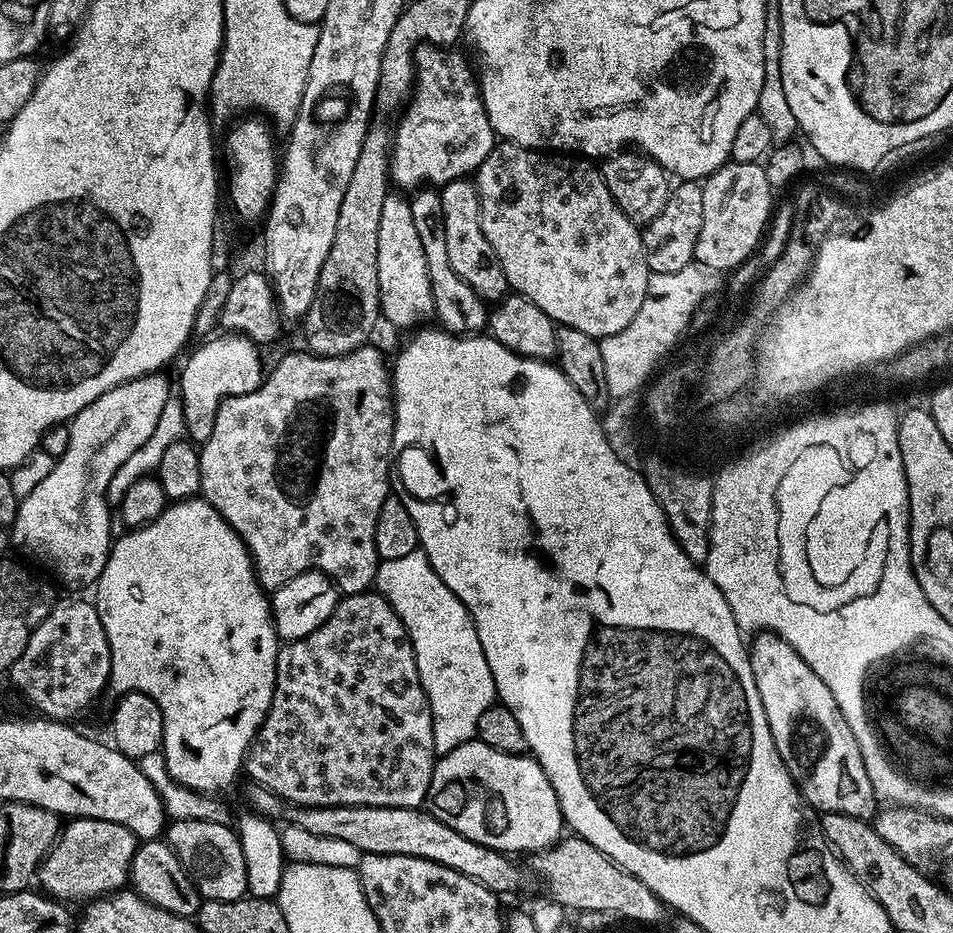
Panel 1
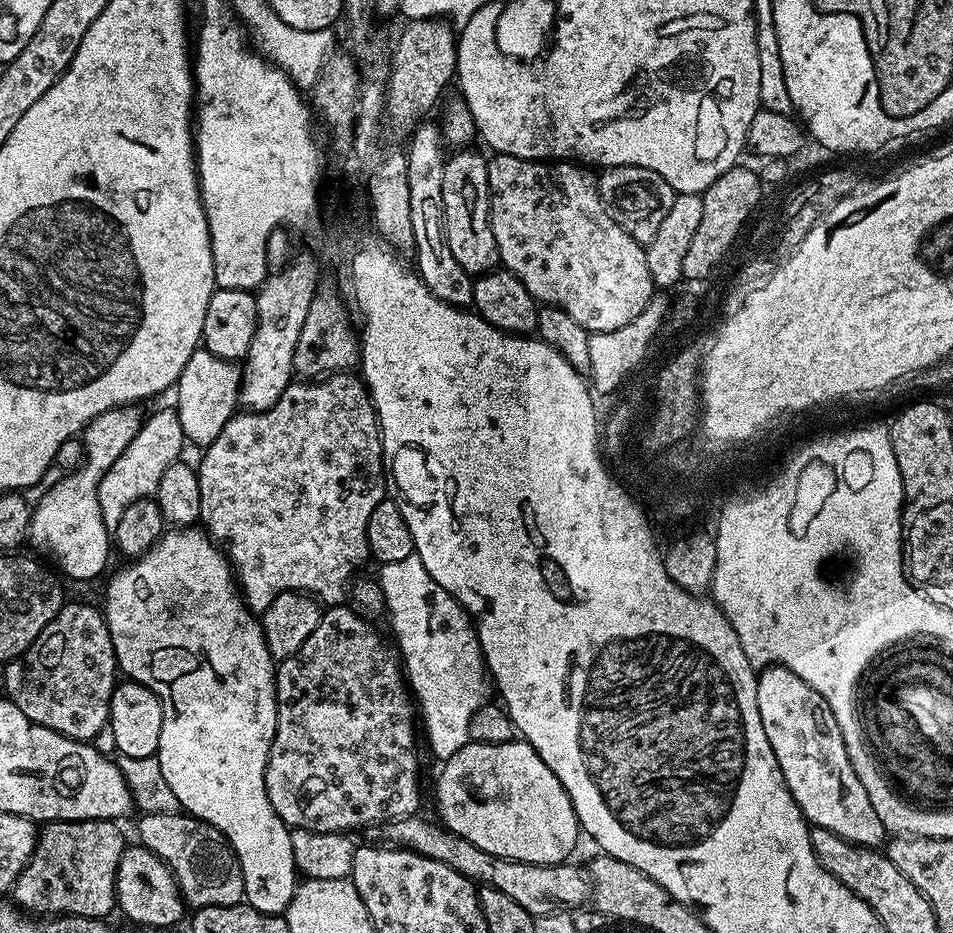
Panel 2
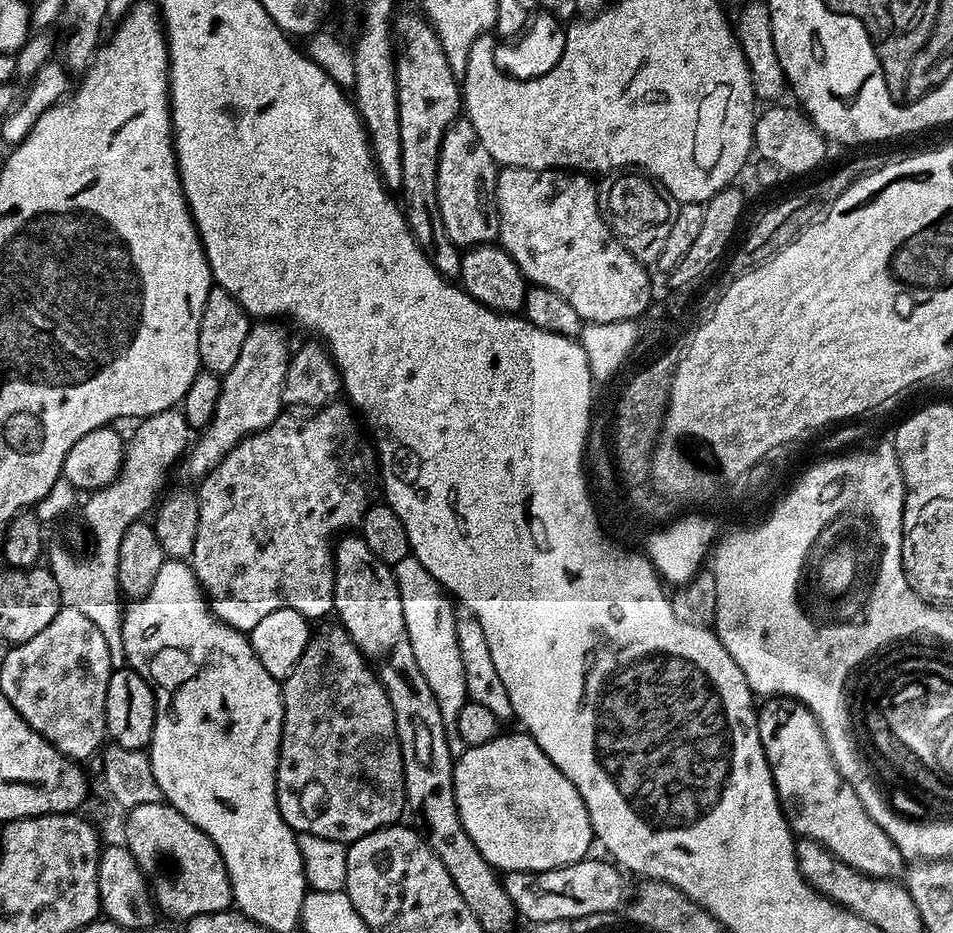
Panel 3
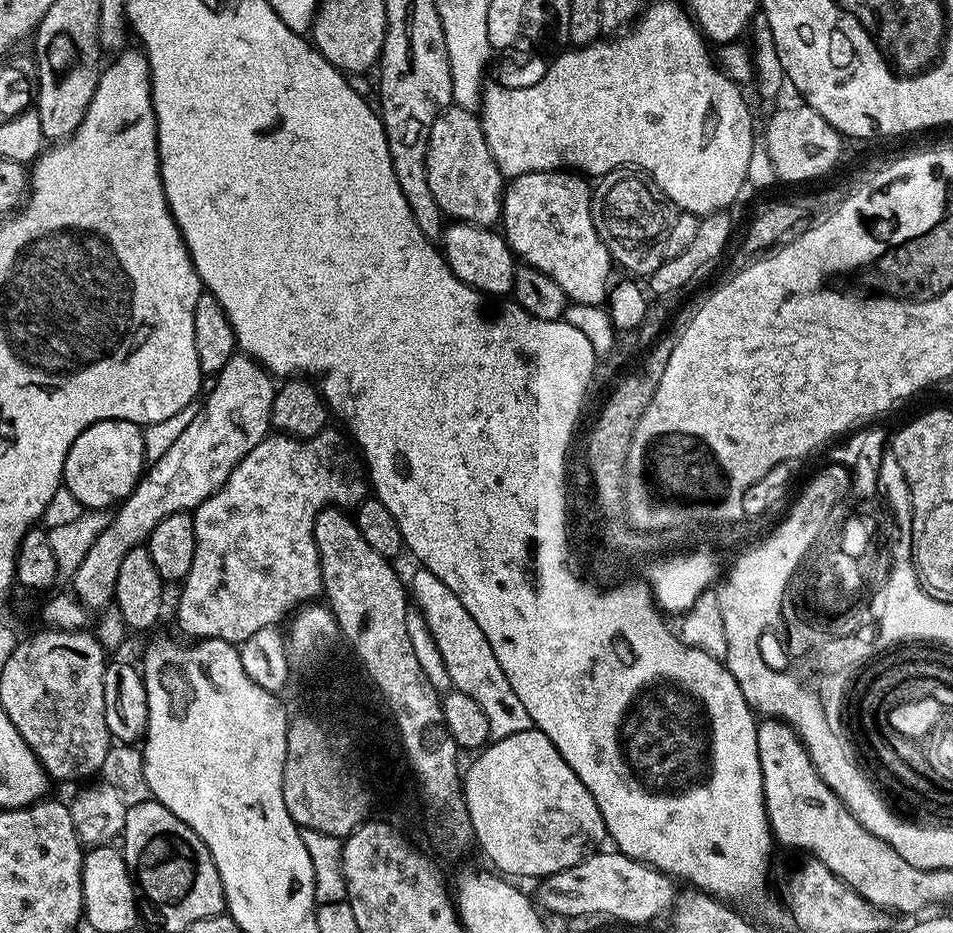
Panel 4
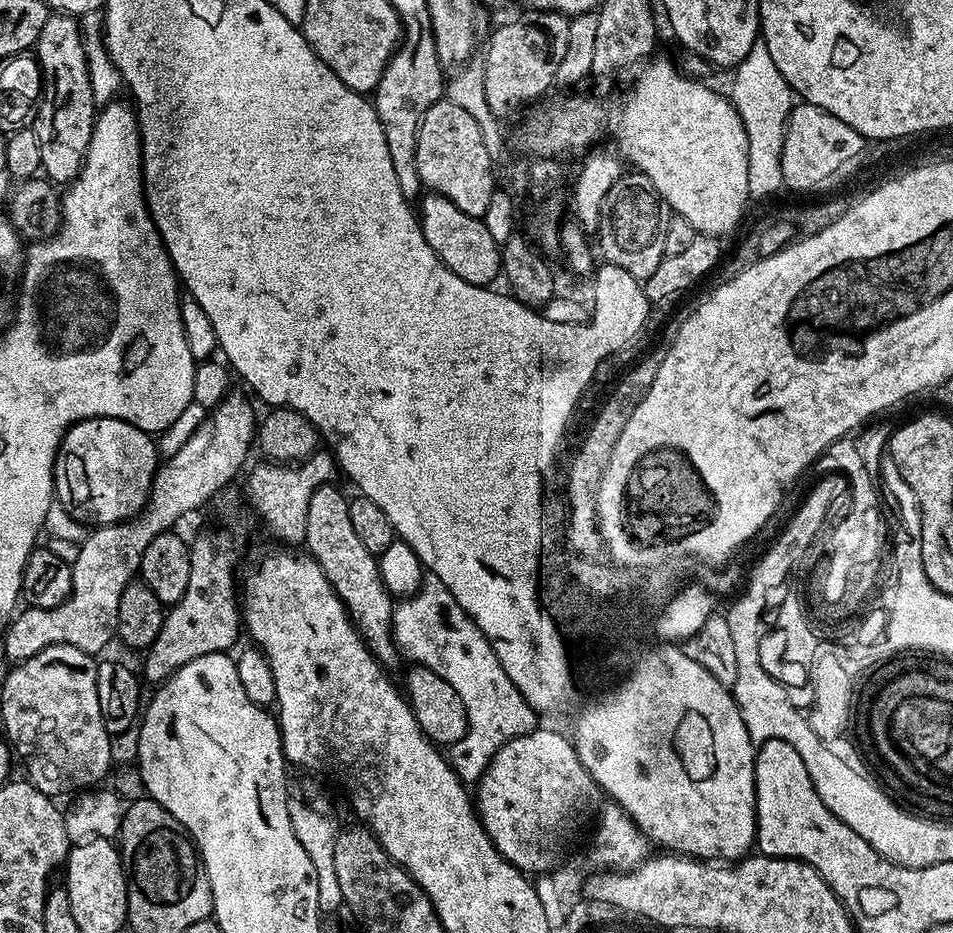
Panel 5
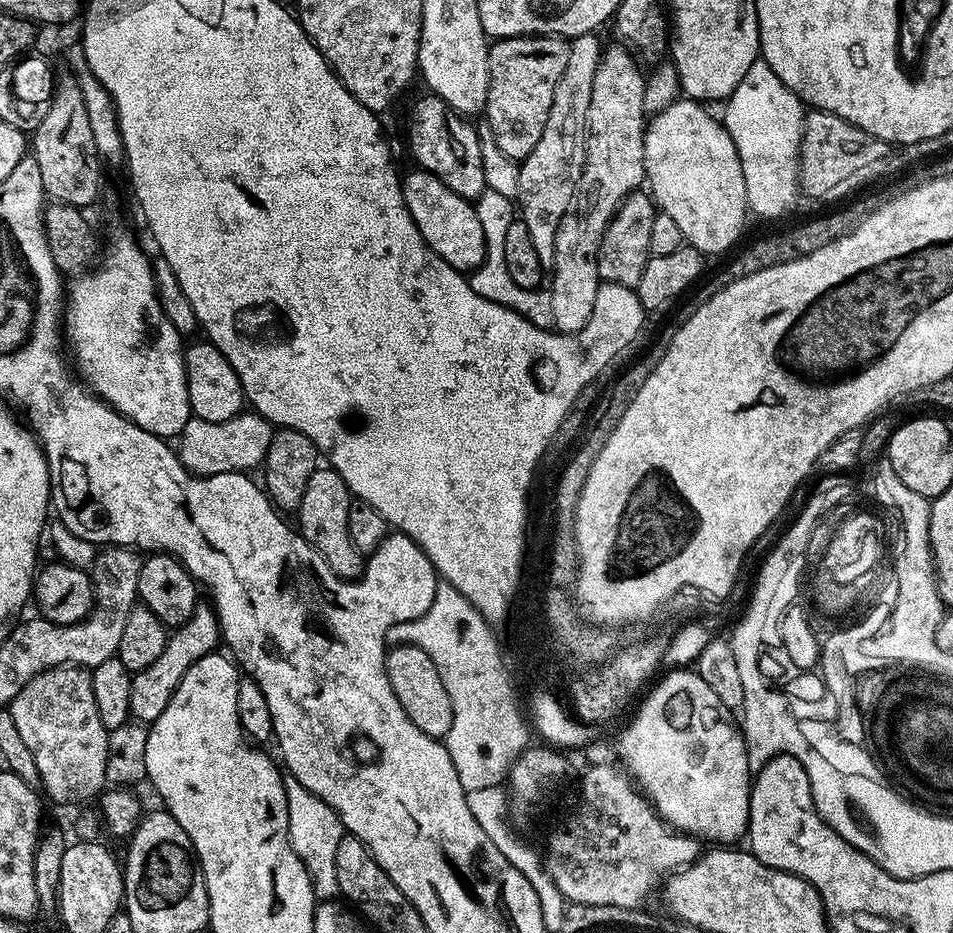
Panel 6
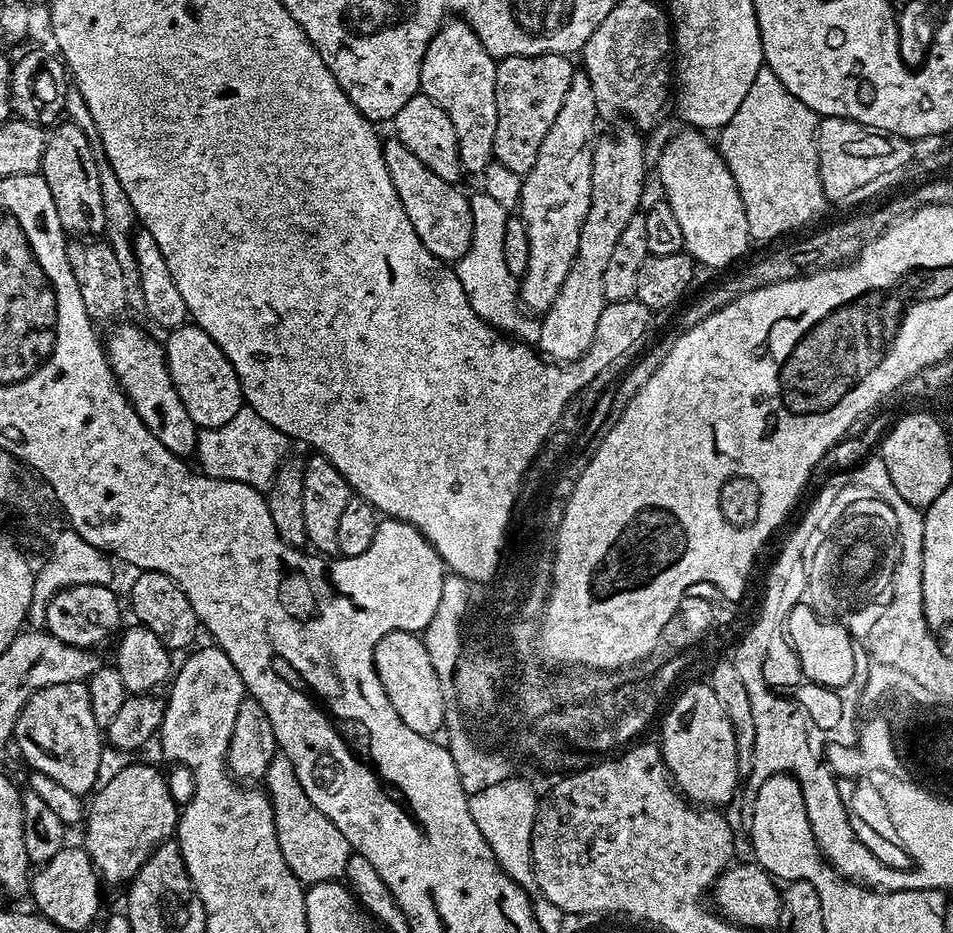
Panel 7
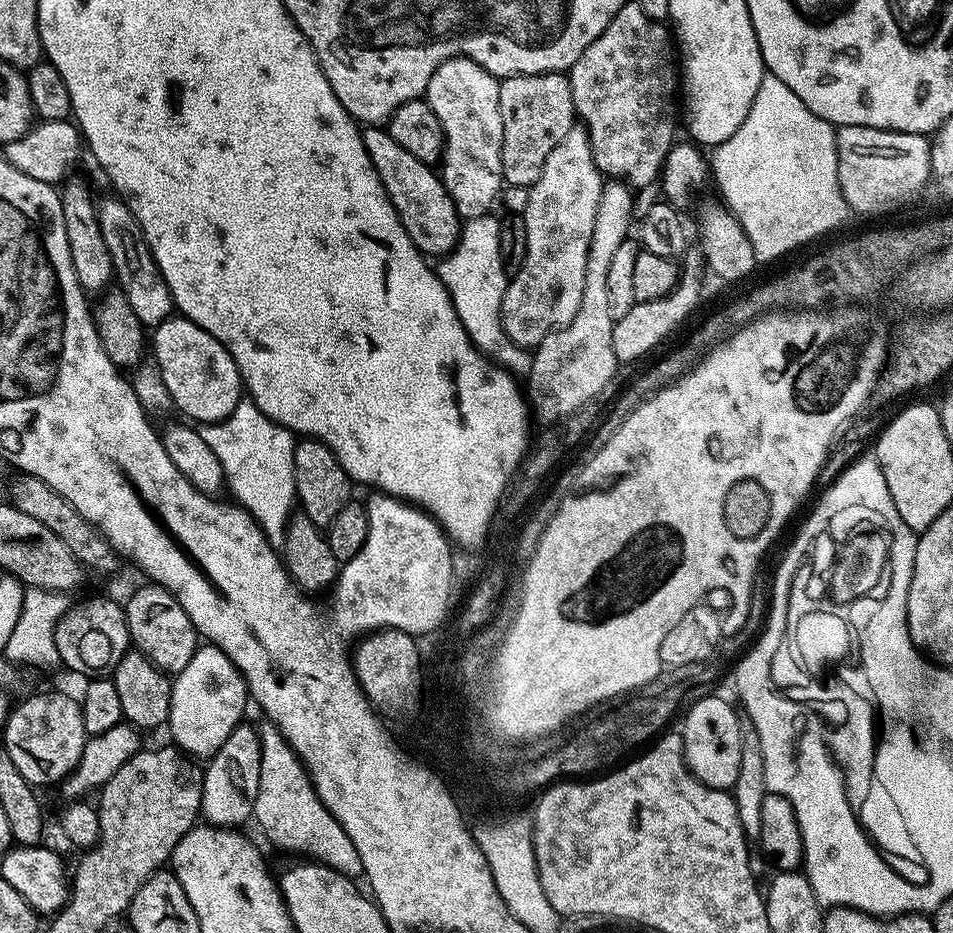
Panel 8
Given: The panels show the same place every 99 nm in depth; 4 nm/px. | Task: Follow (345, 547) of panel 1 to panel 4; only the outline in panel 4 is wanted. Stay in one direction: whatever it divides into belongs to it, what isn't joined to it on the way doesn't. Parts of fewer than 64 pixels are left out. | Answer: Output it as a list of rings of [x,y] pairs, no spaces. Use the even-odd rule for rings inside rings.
[[[325,430],[314,437],[306,437],[304,439],[283,434],[269,434],[265,436],[262,442],[258,442],[258,446],[254,446],[254,450],[250,450],[250,454],[246,454],[246,458],[242,458],[242,462],[238,462],[238,466],[234,466],[230,478],[226,478],[224,485],[213,496],[206,498],[206,502],[202,502],[194,509],[192,512],[194,538],[196,539],[194,562],[190,562],[190,574],[179,585],[180,601],[176,604],[176,620],[180,623],[181,630],[186,635],[192,636],[188,638],[191,638],[193,641],[225,640],[239,646],[246,638],[250,638],[250,634],[255,634],[257,630],[262,630],[263,628],[279,625],[281,623],[279,620],[283,616],[285,618],[291,617],[297,608],[313,603],[323,593],[322,566],[318,558],[318,546],[314,542],[316,515],[322,509],[330,507],[345,510],[355,509],[356,505],[365,500],[370,492],[370,484],[366,479],[365,469],[358,459],[357,449],[349,443],[345,433],[343,431],[340,432]]]

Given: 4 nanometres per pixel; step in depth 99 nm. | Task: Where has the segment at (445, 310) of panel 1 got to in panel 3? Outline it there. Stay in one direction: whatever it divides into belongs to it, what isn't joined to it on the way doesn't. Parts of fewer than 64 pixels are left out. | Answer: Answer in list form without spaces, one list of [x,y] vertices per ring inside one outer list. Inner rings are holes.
[[[397,11],[392,21],[398,88],[398,126],[402,130],[402,186],[399,191],[404,195],[402,207],[418,246],[422,246],[426,258],[430,258],[434,270],[446,277],[456,278],[460,275],[462,252],[442,226],[442,214],[438,210],[438,158],[446,130],[461,115],[462,88],[458,77],[450,70],[450,62],[446,62],[446,54],[442,50],[442,42],[438,42],[438,34],[419,11],[411,11]]]

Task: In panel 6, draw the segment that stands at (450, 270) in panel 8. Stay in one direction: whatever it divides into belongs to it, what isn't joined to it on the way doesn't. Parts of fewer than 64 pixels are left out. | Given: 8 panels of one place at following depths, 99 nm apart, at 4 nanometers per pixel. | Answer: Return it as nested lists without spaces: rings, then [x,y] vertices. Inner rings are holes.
[[[485,188],[483,194],[474,203],[478,222],[482,222],[482,234],[486,234],[488,243],[484,261],[470,274],[474,294],[482,294],[482,298],[488,298],[490,302],[498,302],[498,306],[506,306],[510,310],[522,314],[522,318],[534,322],[534,326],[551,329],[554,325],[554,310],[550,310],[550,291],[517,286],[514,278],[510,278],[510,274],[506,270],[506,254],[502,249],[506,243],[506,233],[510,222],[517,219],[518,216],[518,208],[513,197],[498,194],[498,190]]]

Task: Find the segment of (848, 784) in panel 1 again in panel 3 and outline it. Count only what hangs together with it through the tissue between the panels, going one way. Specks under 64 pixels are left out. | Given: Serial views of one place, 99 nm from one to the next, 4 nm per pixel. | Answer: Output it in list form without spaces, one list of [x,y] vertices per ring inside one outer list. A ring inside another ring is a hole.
[[[772,698],[768,708],[758,712],[760,741],[768,754],[768,765],[776,777],[776,793],[785,818],[797,837],[824,846],[833,856],[847,860],[848,865],[867,876],[903,877],[904,855],[896,851],[894,842],[865,812],[853,788],[841,777],[824,742],[822,726],[791,698]]]

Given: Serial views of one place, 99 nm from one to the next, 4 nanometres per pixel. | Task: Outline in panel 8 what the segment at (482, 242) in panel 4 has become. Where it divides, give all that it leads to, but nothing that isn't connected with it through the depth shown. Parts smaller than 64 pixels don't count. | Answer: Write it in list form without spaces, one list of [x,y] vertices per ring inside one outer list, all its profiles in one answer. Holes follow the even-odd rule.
[[[368,126],[362,135],[366,154],[370,154],[370,162],[374,162],[374,170],[378,170],[378,178],[382,178],[382,186],[414,246],[428,258],[447,256],[460,240],[462,218],[433,165],[414,158],[410,150],[402,150],[387,127]]]

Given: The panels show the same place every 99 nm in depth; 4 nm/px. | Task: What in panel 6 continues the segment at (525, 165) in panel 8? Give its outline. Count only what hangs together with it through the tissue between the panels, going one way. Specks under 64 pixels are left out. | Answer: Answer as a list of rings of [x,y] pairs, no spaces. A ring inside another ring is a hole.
[[[511,36],[496,40],[489,47],[490,86],[483,115],[488,116],[486,127],[494,134],[494,142],[498,142],[498,150],[502,150],[506,158],[523,162],[530,150],[538,146],[538,138],[542,138],[542,130],[550,114],[550,102],[554,102],[554,86],[558,86],[558,78],[562,78],[562,70],[566,70],[569,55],[570,43],[562,36]]]

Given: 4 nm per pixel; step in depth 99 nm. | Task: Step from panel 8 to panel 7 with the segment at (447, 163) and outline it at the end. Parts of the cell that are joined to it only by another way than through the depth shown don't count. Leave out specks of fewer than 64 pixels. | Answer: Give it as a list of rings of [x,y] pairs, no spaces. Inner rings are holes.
[[[459,18],[440,25],[420,63],[420,92],[442,106],[446,118],[454,122],[460,166],[465,173],[482,174],[494,160],[494,130],[498,130],[497,63],[497,57],[491,56],[486,46],[482,46],[478,34],[474,34],[472,27]]]

